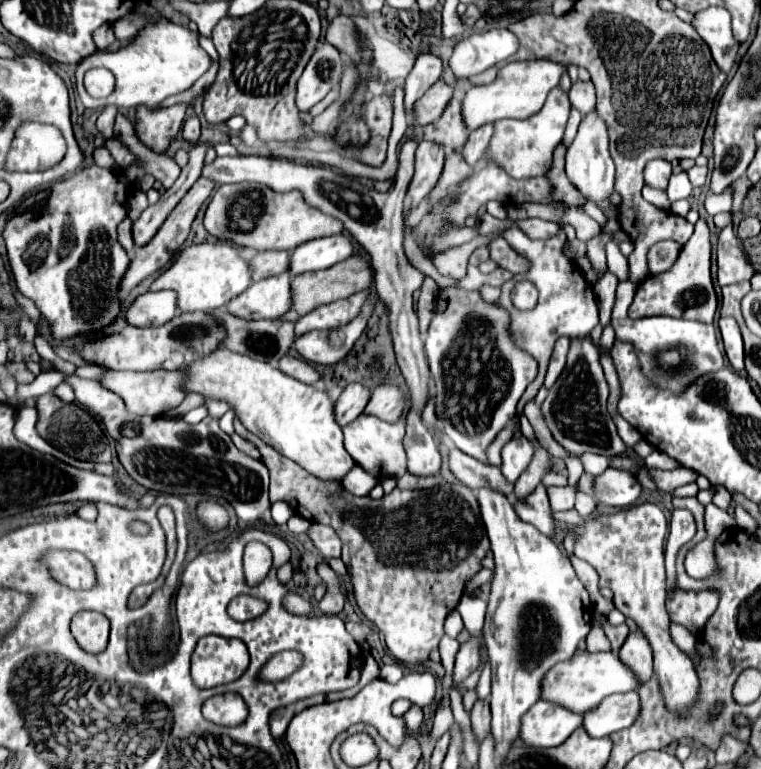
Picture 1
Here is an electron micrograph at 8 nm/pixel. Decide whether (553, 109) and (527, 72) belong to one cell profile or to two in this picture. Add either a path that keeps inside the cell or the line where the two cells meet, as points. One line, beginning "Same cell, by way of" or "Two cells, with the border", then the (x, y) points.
Two cells, with the border (494, 124), (506, 118), (525, 120), (532, 117), (543, 108), (551, 91), (559, 88)

